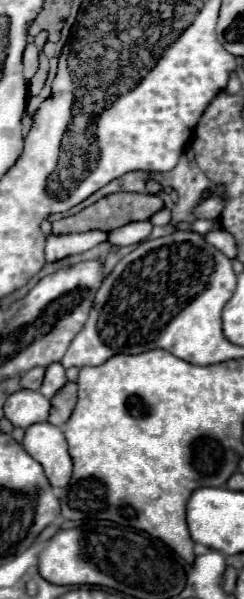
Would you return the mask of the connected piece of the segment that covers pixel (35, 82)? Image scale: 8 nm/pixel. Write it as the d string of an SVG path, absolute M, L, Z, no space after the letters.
M40 53L40 69L38 73L30 79L30 95L38 95L46 83L46 77L48 77L48 59L44 53Z

